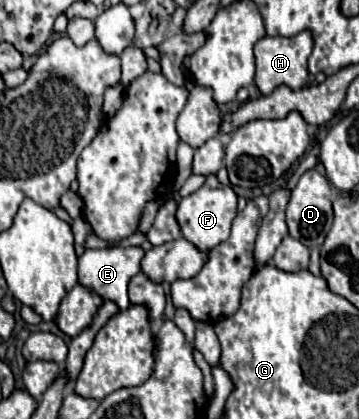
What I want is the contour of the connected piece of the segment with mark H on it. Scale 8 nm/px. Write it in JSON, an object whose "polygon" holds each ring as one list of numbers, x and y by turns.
{"polygon":[[299,32,297,36,283,38,283,36,263,36,255,44,255,60,257,60,257,72,255,72,255,84,261,90,261,94,271,94,277,86,285,84,293,90,299,90,307,82,307,58,311,54,313,40,311,32]]}

